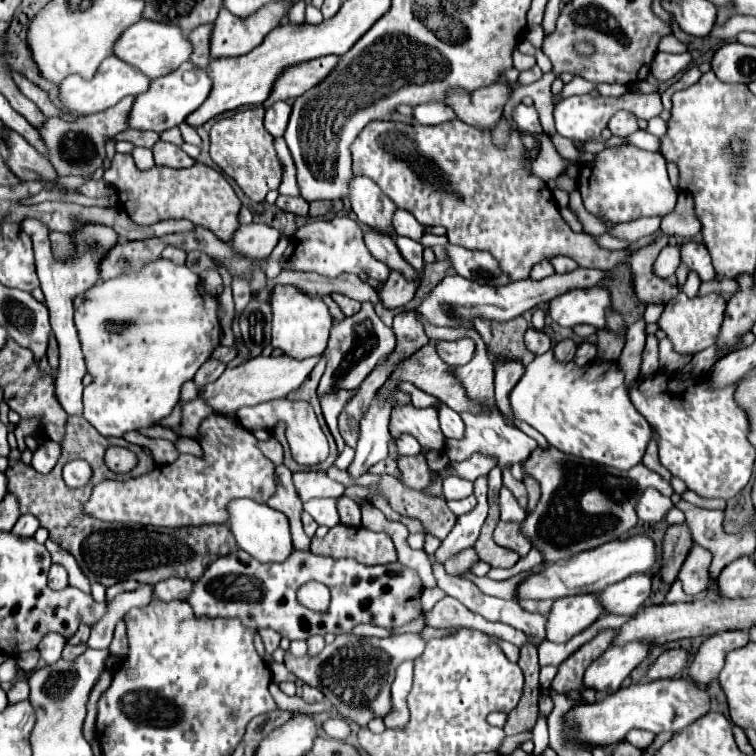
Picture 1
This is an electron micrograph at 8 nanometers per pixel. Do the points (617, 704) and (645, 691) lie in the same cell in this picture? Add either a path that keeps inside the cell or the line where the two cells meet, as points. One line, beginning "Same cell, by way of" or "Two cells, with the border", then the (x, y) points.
Same cell, by way of (630, 697)

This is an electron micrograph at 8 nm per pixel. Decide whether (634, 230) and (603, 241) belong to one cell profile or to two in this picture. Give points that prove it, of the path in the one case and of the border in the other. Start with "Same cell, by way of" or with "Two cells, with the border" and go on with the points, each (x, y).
Two cells, with the border (610, 232), (613, 236), (634, 241)

